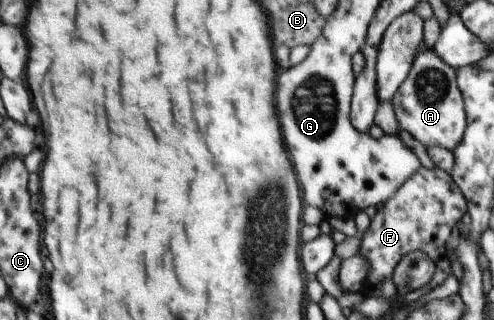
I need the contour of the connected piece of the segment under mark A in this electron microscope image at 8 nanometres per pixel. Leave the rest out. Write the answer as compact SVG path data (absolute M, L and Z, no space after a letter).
M432 49L418 53L406 80L391 98L398 126L425 148L446 147L449 151L460 142L465 129L463 98L456 84L454 68L448 66Z

